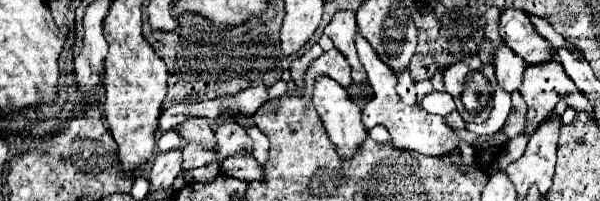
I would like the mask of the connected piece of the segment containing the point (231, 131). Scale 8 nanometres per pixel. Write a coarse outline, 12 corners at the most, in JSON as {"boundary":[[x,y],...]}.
{"boundary":[[234,121],[216,129],[220,159],[252,153],[252,139]]}

